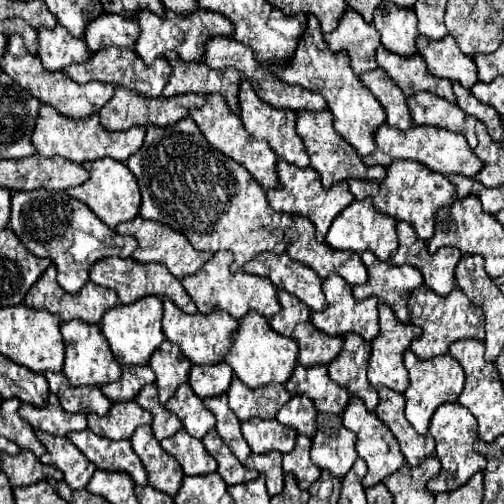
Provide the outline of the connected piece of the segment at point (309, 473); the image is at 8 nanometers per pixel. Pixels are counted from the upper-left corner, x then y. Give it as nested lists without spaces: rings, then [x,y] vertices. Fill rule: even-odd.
[[[298,436],[296,446],[292,452],[284,454],[282,458],[284,472],[292,472],[296,480],[300,482],[300,488],[310,488],[320,478],[320,468],[312,464],[310,460],[310,438],[308,436]]]

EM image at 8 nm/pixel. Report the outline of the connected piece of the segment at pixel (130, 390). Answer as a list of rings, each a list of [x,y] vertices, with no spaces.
[[[122,366],[122,376],[118,382],[100,386],[102,394],[112,402],[128,402],[140,392],[142,386],[154,382],[154,372],[150,366]]]

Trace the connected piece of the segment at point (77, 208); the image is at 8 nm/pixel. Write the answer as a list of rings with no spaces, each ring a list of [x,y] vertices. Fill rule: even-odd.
[[[42,188],[30,192],[12,190],[10,204],[10,228],[32,254],[52,260],[58,270],[58,284],[70,294],[76,294],[76,290],[88,282],[88,272],[94,262],[108,256],[128,258],[136,250],[136,240],[132,236],[122,236],[110,230],[86,204],[72,200],[66,192],[50,192]]]

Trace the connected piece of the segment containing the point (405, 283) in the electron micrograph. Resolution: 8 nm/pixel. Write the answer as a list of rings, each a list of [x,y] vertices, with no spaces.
[[[378,258],[366,264],[366,270],[368,270],[366,284],[354,286],[352,296],[356,300],[376,296],[378,300],[386,302],[394,310],[400,322],[408,322],[410,320],[408,298],[412,290],[424,282],[422,272],[412,266],[394,266]]]

